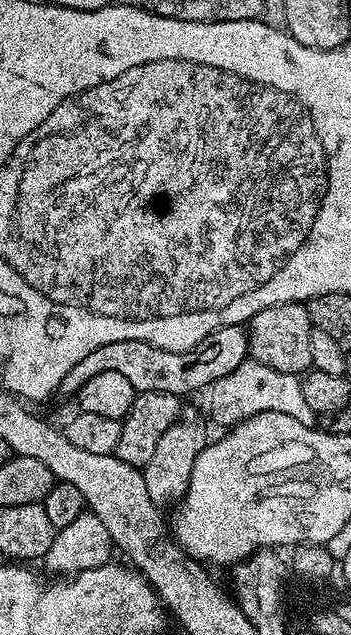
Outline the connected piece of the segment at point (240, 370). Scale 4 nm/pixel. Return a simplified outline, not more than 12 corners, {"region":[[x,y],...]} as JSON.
{"region":[[247,359],[208,390],[231,428],[256,413],[316,414],[301,379]]}

